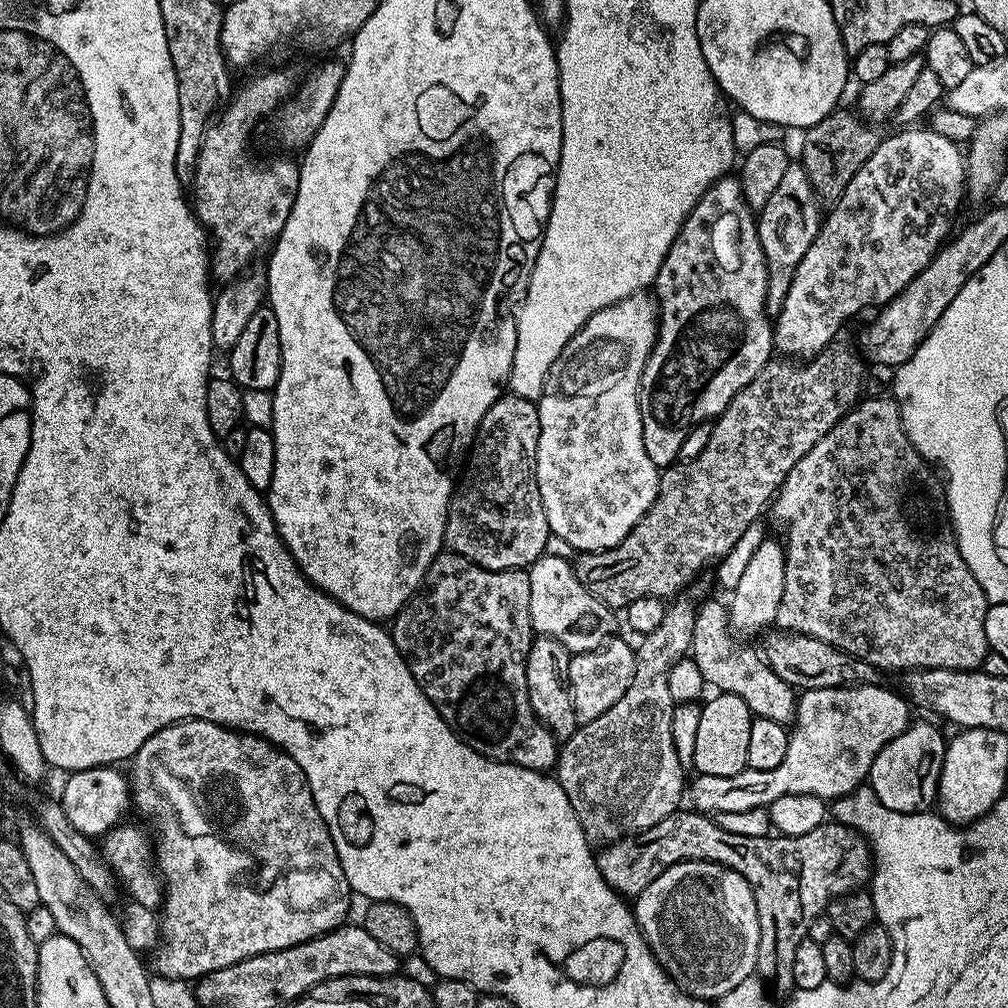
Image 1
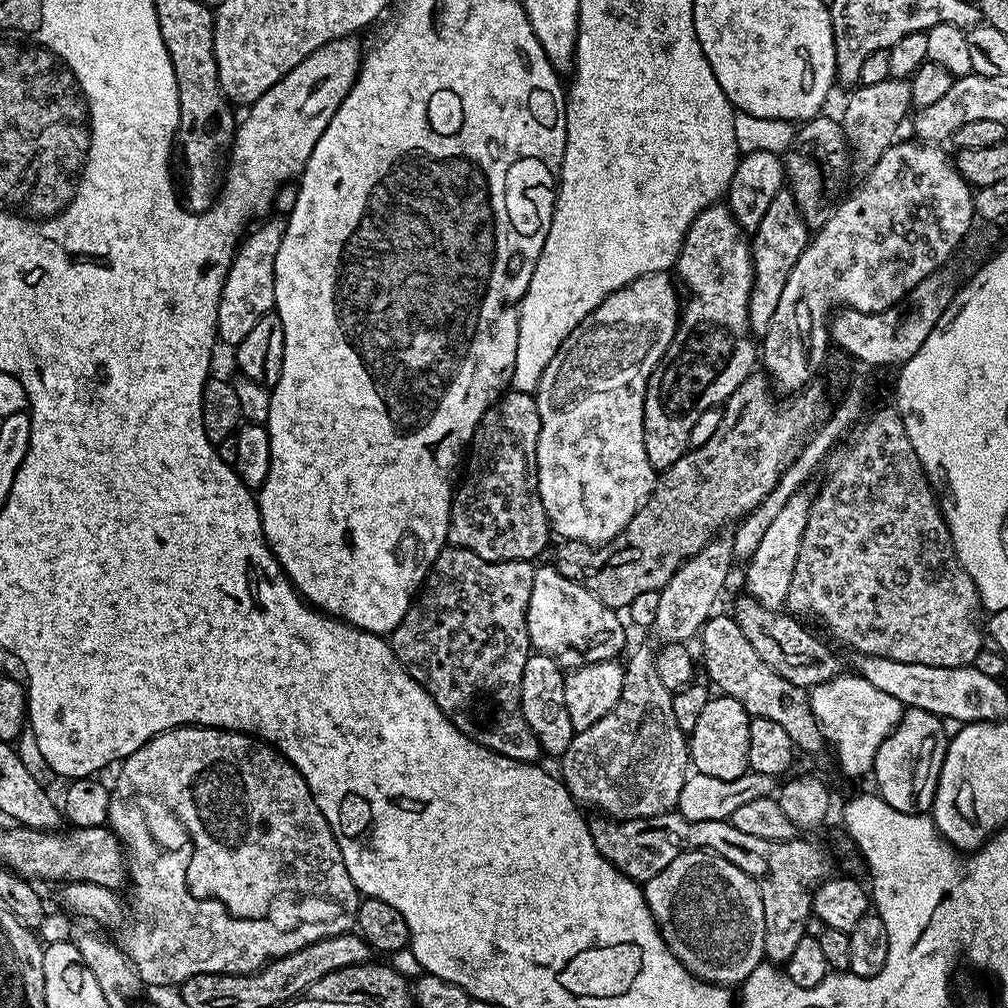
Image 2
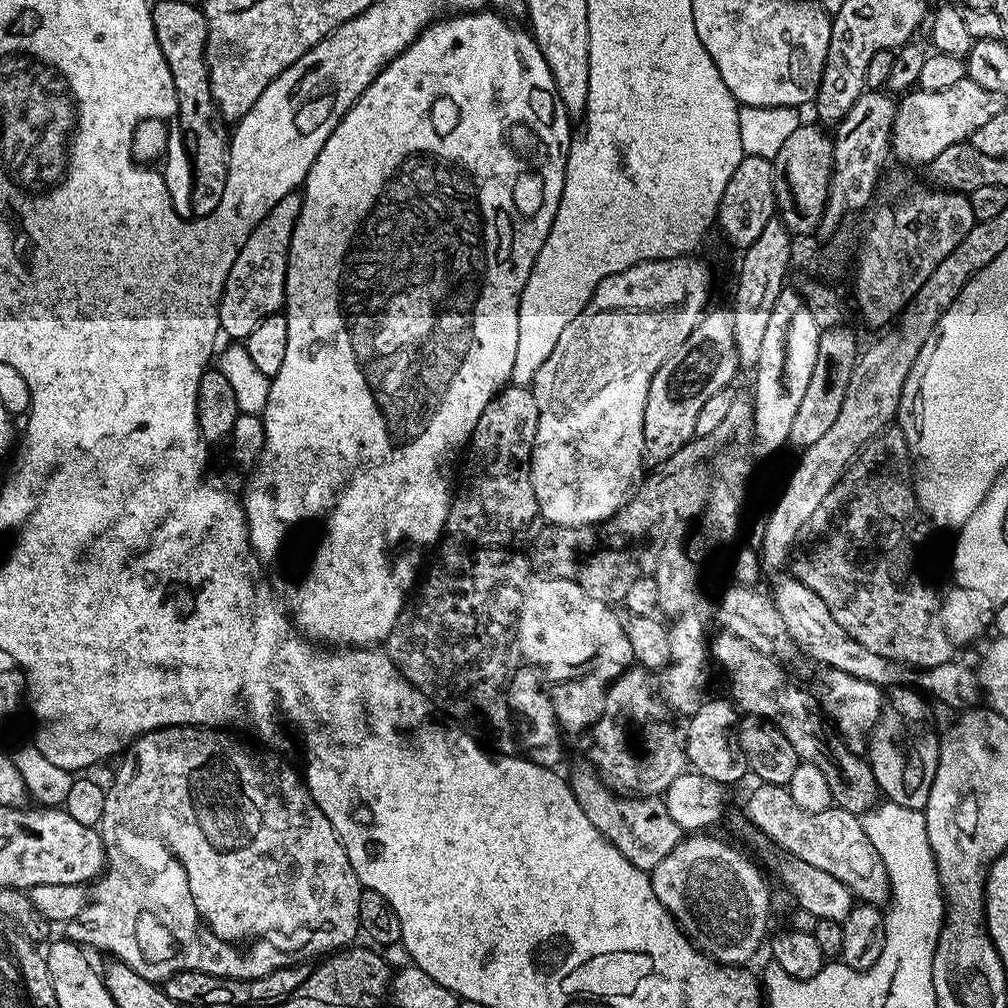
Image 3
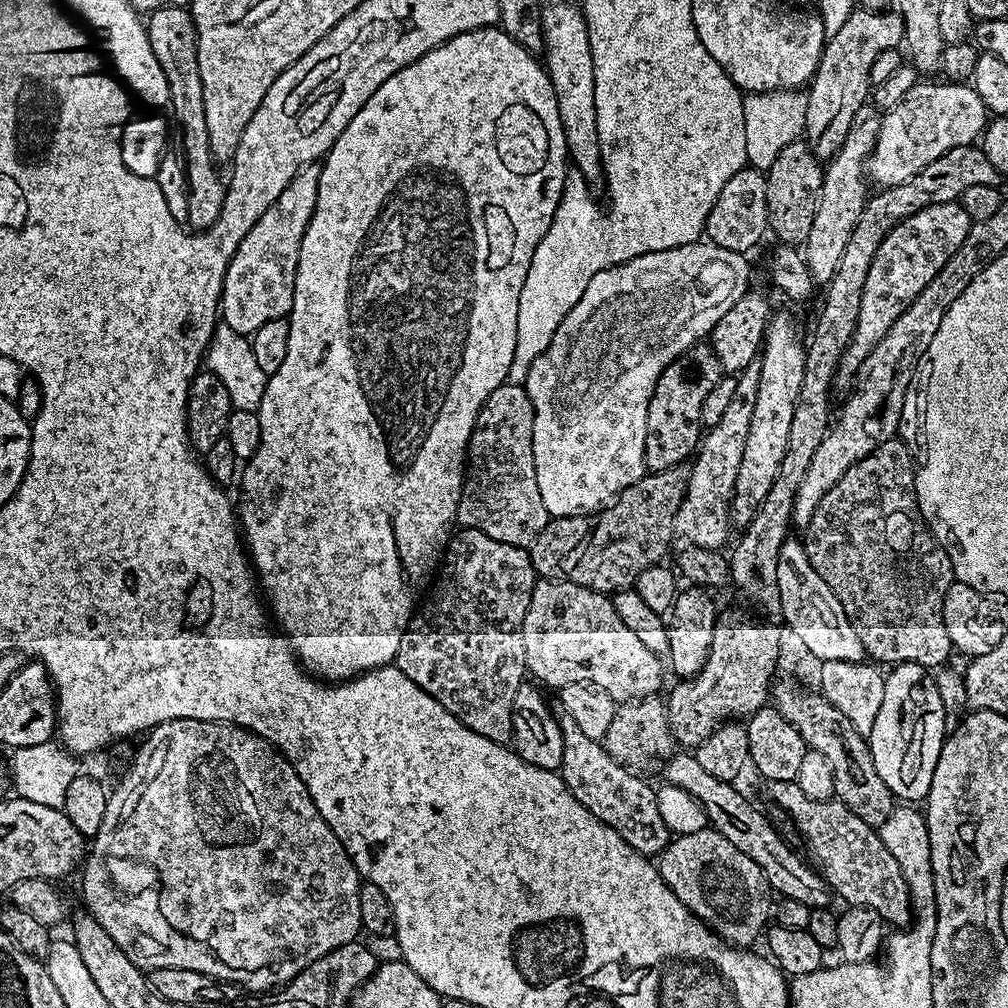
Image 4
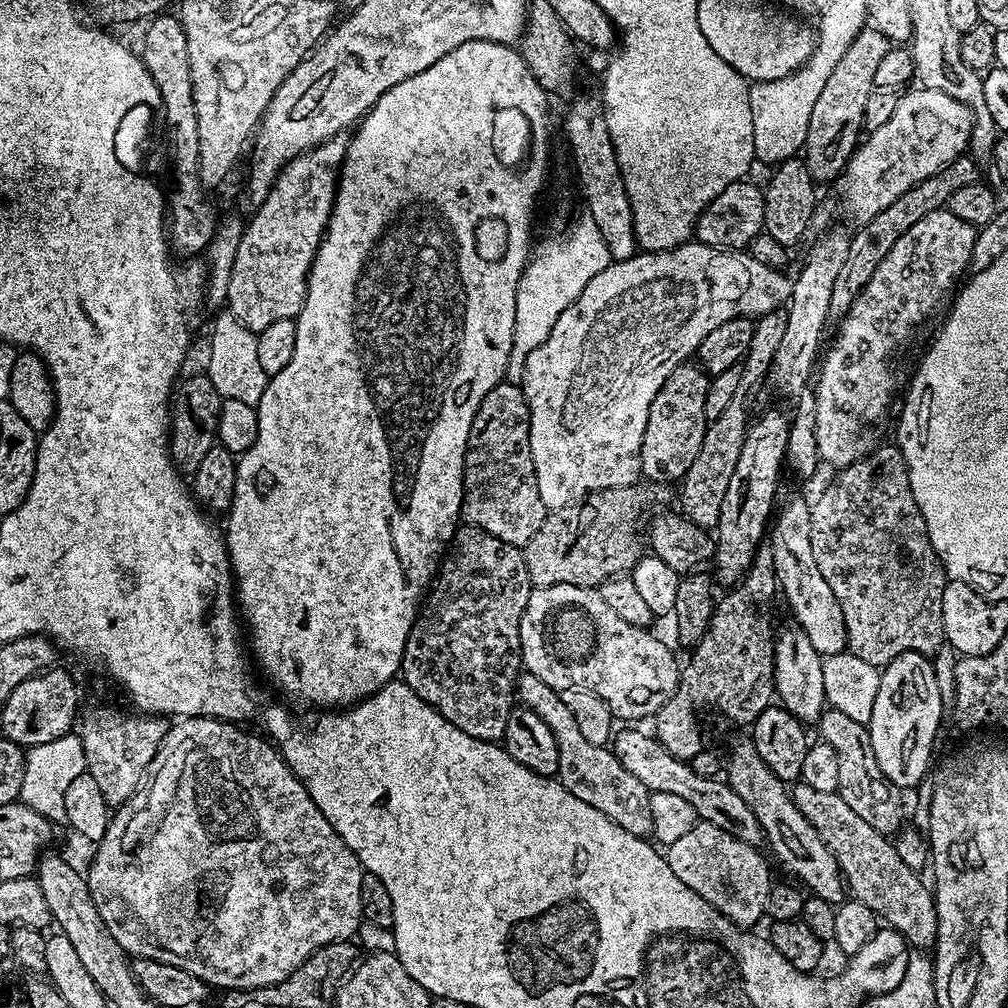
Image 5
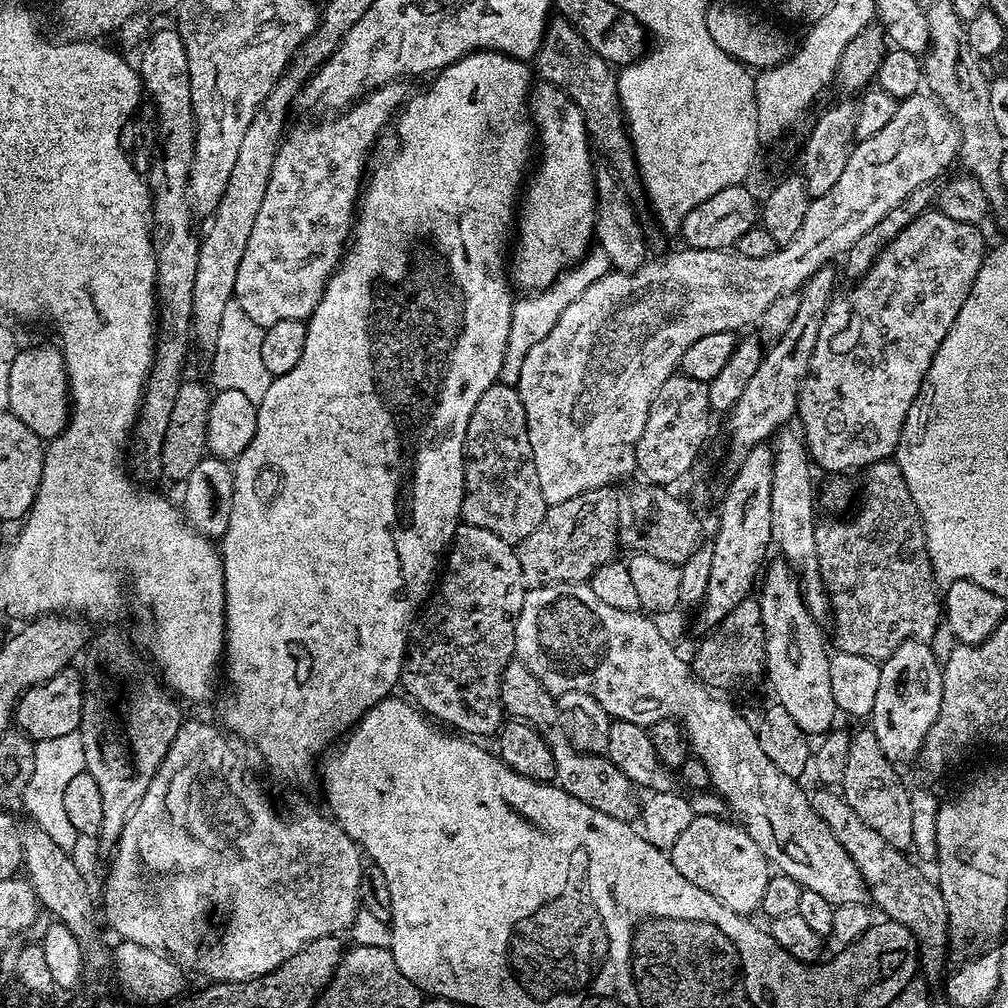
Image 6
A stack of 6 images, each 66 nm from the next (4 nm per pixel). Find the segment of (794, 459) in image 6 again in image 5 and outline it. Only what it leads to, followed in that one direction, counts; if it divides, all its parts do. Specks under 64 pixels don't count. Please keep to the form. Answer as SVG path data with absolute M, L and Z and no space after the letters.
M800 496L782 504L770 526L776 583L782 593L782 600L788 603L788 608L792 611L791 619L800 625L806 638L810 638L810 646L814 646L821 657L833 656L847 649L848 635L846 622L842 618L842 606L838 606L838 598L834 598L831 579L822 570L818 570L818 562L814 562L814 549L810 546L812 509L809 501L804 501Z

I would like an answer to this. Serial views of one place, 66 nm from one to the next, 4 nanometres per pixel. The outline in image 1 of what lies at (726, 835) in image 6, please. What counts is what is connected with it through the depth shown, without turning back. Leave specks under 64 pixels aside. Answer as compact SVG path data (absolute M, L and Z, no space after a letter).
M684 860L662 870L662 874L658 874L658 878L635 897L634 911L636 925L656 959L664 962L667 956L672 956L677 965L669 963L666 971L688 995L715 1002L734 990L742 978L756 972L760 945L758 906L746 878L725 864L715 864L713 860Z

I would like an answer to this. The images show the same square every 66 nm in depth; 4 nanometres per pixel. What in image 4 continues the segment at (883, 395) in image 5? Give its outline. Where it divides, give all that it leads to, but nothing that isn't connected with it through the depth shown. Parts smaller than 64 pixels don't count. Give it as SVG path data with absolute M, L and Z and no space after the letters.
M953 202L926 206L922 210L918 210L918 214L910 214L910 218L906 218L901 224L894 226L894 230L890 230L890 234L882 242L882 246L878 246L878 254L870 266L870 274L866 278L866 286L862 294L858 326L855 328L855 334L852 335L850 346L847 347L839 362L839 370L834 381L839 389L846 387L847 384L849 387L853 383L862 362L866 360L874 346L886 336L894 322L900 317L901 311L908 308L918 298L918 294L922 294L922 290L926 290L928 283L942 270L942 266L946 266L946 262L958 250L958 246L962 246L962 242L966 242L966 234L972 223L973 220L968 217L964 207L958 202Z

